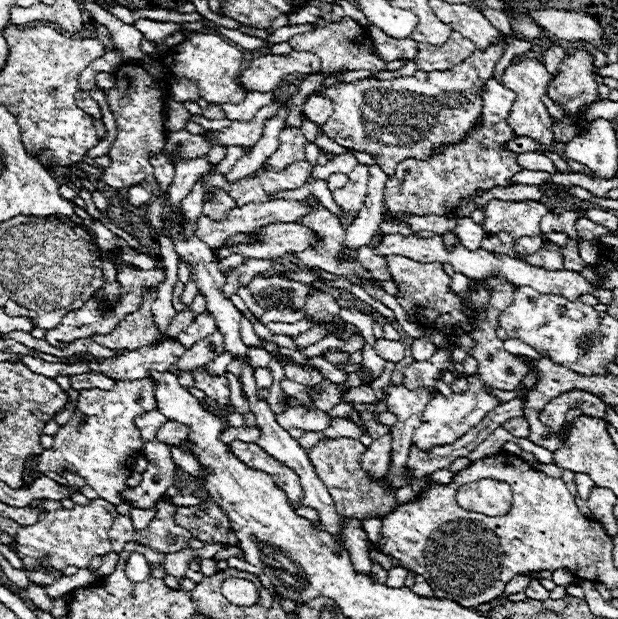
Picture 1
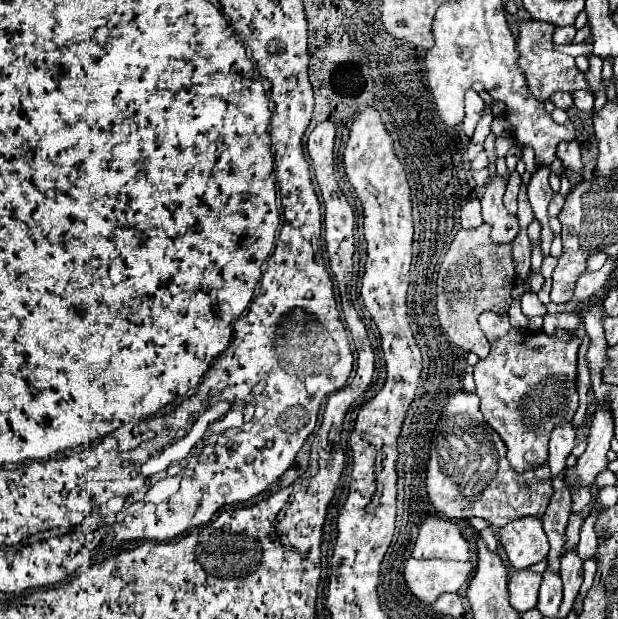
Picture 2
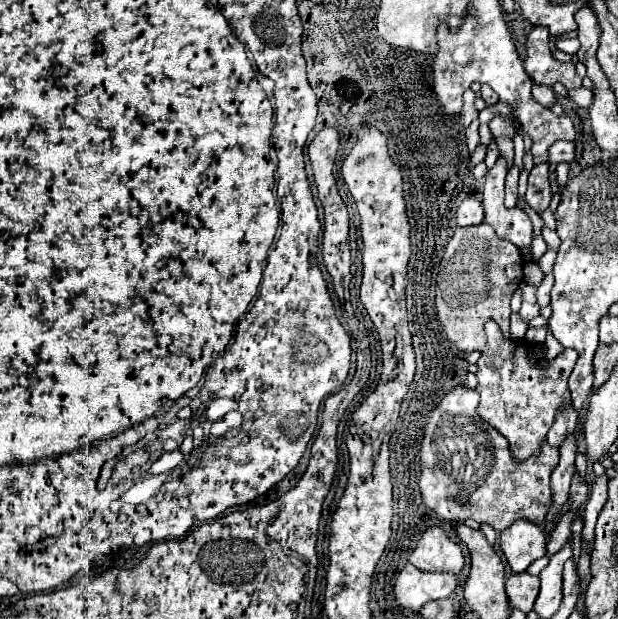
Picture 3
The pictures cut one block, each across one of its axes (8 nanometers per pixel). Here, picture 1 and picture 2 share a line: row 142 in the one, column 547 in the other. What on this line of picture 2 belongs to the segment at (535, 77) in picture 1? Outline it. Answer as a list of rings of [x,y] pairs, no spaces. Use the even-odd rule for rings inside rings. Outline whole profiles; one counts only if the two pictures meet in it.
[[[520,518],[506,524],[500,528],[500,540],[516,570],[524,570],[548,554],[546,532],[542,530],[542,520],[536,518]]]

